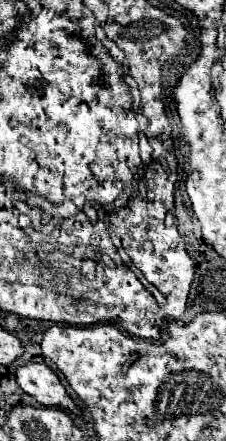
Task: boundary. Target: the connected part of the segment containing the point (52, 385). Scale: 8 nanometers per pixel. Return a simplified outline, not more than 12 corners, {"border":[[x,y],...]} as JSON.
{"border":[[25,364],[17,382],[41,406],[81,414],[57,374],[45,364]]}

